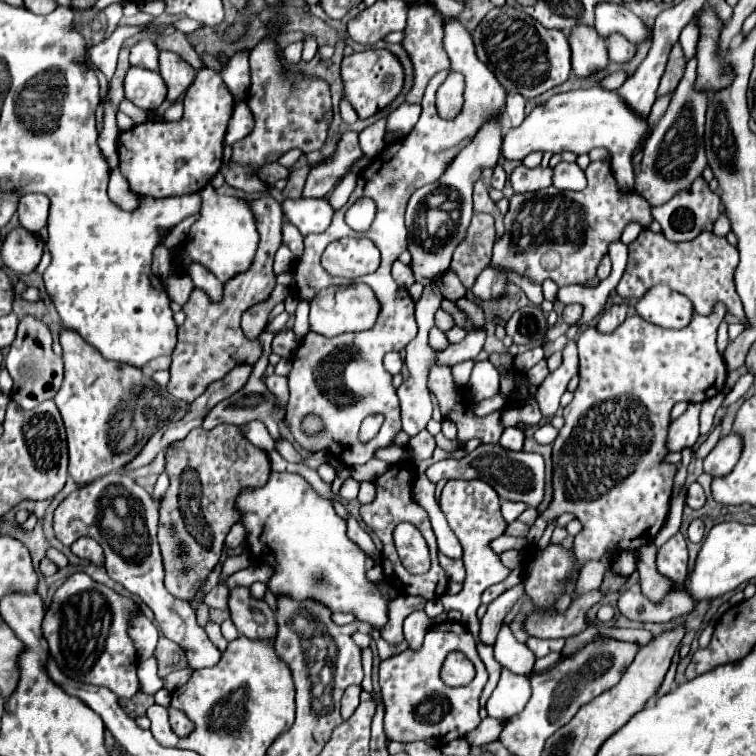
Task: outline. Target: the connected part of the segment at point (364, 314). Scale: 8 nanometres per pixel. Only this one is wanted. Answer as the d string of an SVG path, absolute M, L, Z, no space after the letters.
M352 283L346 287L330 287L314 297L310 303L310 331L334 337L348 331L366 331L374 327L380 315L380 301L364 283Z

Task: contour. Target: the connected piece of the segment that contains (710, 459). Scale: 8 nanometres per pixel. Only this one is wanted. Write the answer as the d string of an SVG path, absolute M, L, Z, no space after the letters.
M738 433L724 435L718 445L710 451L710 455L704 459L704 471L712 477L722 477L734 469L738 463L738 457L742 455L742 437Z

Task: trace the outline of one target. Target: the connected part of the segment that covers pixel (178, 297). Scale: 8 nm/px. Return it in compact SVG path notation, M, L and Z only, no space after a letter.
M190 275L174 277L174 279L168 279L168 283L166 283L166 291L168 291L170 299L180 305L184 305L188 301L188 295L192 289L194 289L194 283L192 283Z

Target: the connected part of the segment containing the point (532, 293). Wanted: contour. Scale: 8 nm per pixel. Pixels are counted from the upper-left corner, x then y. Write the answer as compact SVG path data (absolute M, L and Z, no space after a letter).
M516 277L516 285L522 287L522 291L528 295L528 299L534 303L534 305L540 305L544 301L542 297L542 287L540 285L532 285L530 281L524 281L522 277Z

